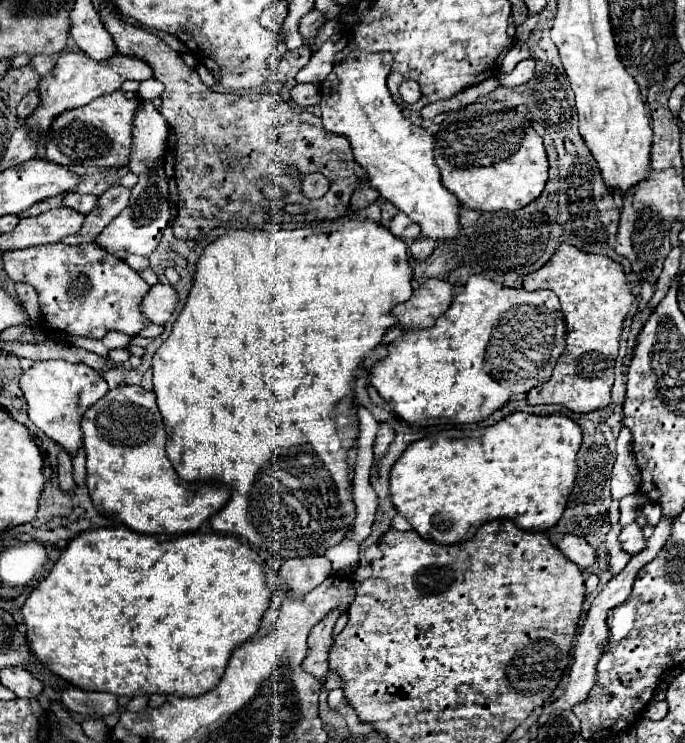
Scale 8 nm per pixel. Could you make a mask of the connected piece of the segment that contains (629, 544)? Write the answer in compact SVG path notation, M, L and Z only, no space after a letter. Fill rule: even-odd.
M630 523L630 525L626 525L622 529L622 533L620 533L620 547L628 555L636 555L638 551L642 551L646 547L646 539L642 535L642 529L636 523Z

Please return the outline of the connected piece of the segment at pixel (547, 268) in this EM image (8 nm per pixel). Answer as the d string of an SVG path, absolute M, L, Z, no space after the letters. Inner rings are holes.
M560 243L552 259L538 271L524 277L524 289L550 289L558 295L566 321L566 349L548 383L526 395L530 405L564 405L574 413L590 413L610 403L614 363L622 321L630 311L634 295L626 283L620 263L604 255L592 255L574 245Z

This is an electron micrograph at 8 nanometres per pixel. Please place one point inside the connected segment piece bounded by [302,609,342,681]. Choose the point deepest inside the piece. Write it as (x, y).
(316, 663)

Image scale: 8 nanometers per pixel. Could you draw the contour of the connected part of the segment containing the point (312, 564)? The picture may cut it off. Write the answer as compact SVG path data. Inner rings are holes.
M322 555L280 561L280 577L284 579L288 591L292 591L296 597L306 595L310 589L318 587L330 575L332 575L330 561Z

